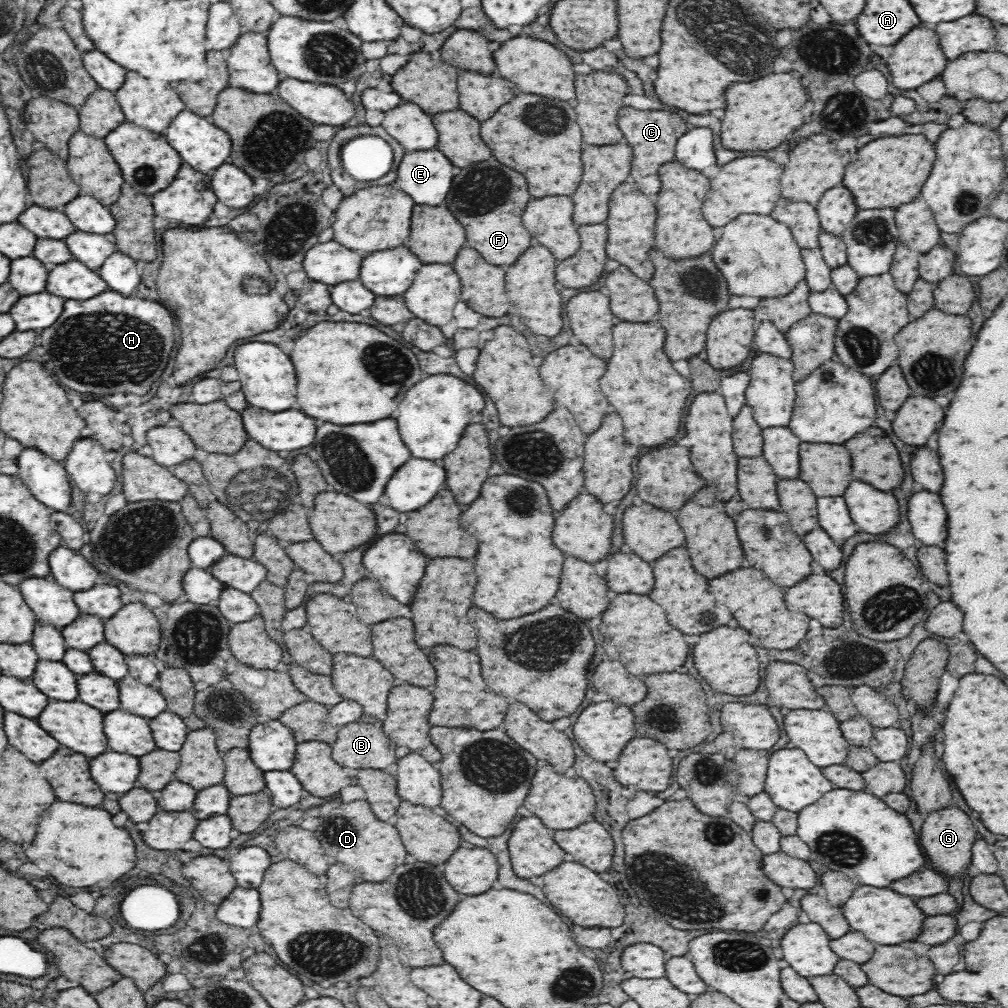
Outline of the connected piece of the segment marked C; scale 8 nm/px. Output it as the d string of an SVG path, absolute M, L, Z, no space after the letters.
M624 106L618 116L618 126L628 145L634 148L634 160L632 160L632 178L636 180L638 188L644 194L658 194L660 190L660 180L658 180L658 168L666 162L675 160L676 142L682 134L686 133L686 124L684 120L676 113L660 112L642 112L634 110L630 106Z

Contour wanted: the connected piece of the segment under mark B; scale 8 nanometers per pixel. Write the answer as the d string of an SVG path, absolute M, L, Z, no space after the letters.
M352 722L339 727L336 740L331 744L332 758L336 758L336 762L340 766L348 768L372 768L382 770L390 764L397 762L394 751L397 745L383 731L383 727L376 728L374 724L366 724L366 722Z

